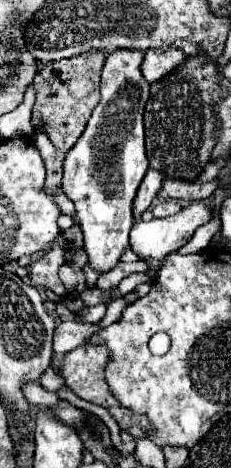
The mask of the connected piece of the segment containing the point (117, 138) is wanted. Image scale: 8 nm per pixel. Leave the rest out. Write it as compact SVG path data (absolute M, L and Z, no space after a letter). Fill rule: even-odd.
M115 49L107 55L101 69L101 101L93 109L93 115L87 123L85 133L79 137L75 147L65 155L65 173L63 173L63 191L75 203L77 219L83 231L83 249L87 253L89 267L105 275L119 261L125 249L129 247L129 229L133 227L133 199L137 187L147 171L147 155L143 143L143 107L149 99L149 83L141 75L143 51L139 49Z

